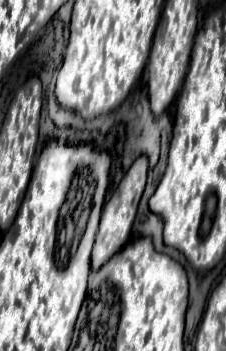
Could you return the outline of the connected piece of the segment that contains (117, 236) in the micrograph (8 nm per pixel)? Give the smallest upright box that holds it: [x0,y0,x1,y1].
[91,154,147,270]

